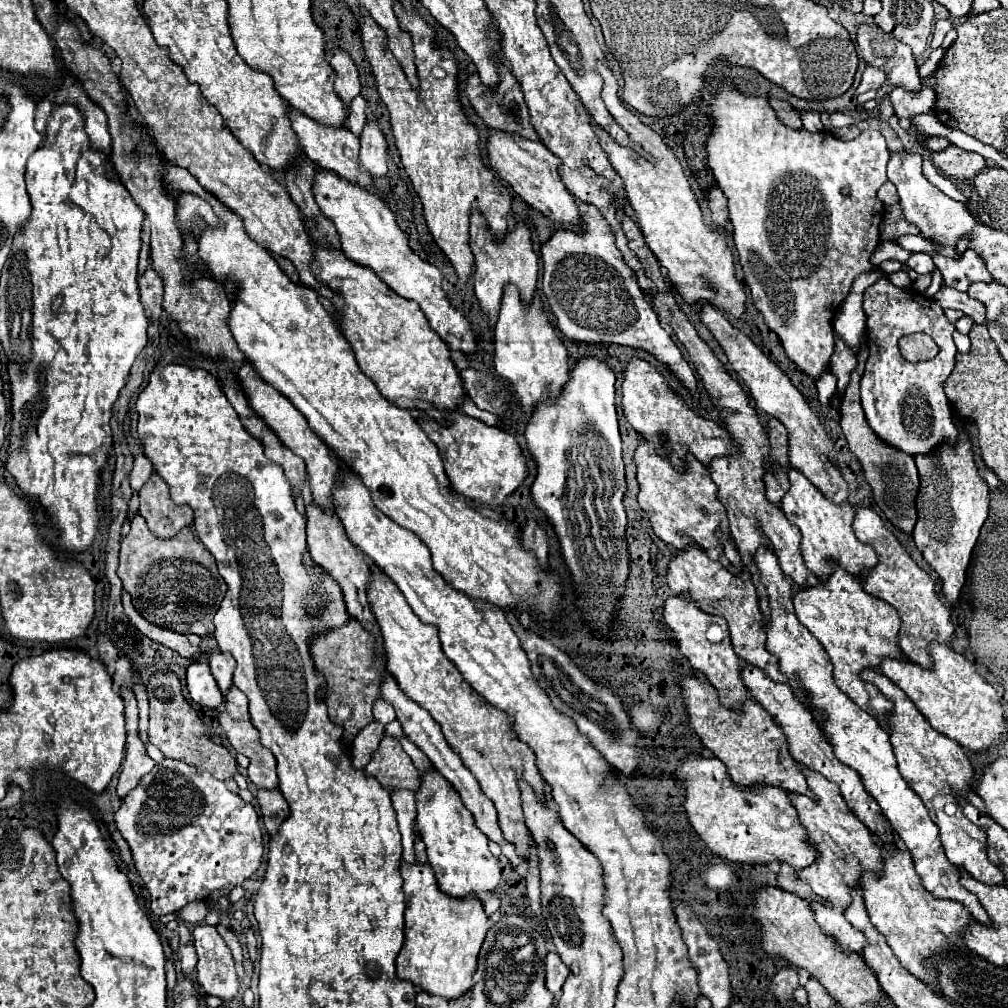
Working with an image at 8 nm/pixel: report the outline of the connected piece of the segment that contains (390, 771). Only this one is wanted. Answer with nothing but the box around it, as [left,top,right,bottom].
[364,737,418,791]

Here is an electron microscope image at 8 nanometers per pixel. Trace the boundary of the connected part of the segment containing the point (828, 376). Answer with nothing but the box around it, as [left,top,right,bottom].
[816,371,836,407]

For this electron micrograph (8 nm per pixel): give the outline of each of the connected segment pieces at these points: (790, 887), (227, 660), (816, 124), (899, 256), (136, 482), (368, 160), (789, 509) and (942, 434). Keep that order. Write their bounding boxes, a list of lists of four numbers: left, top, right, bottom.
[[776,865,824,903],[208,651,236,697],[802,111,824,131],[874,241,912,265],[130,455,154,491],[360,119,388,179],[780,461,876,579],[860,275,958,455]]

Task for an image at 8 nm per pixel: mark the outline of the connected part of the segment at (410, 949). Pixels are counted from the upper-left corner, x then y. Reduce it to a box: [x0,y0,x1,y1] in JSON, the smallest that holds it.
[396,863,488,999]

